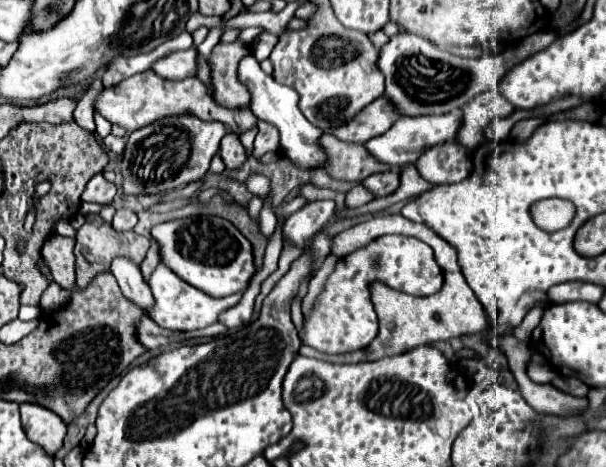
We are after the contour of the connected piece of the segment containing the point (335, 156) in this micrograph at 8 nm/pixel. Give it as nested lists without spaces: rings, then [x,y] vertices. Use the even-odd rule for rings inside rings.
[[[323,136],[323,146],[327,148],[327,156],[331,156],[331,164],[327,164],[327,172],[337,178],[337,180],[347,180],[347,182],[363,182],[367,176],[371,174],[377,174],[377,172],[387,172],[387,170],[397,170],[401,172],[401,166],[399,168],[393,168],[389,164],[383,164],[379,160],[375,160],[363,144],[347,144],[347,142],[341,142],[341,140],[335,140],[335,136]]]

